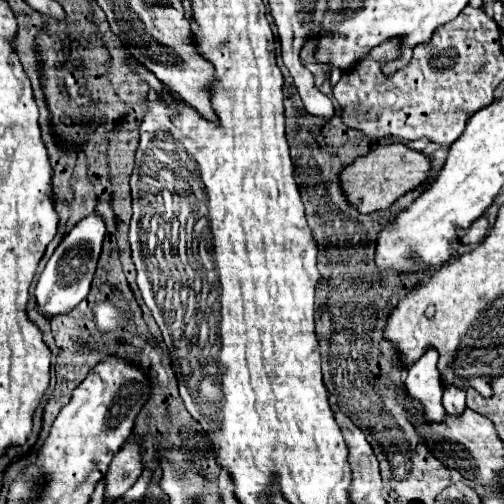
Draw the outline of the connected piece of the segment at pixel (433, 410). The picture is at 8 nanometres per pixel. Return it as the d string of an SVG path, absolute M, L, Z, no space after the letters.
M428 348L426 354L408 368L408 376L404 380L408 396L422 406L422 420L428 424L444 422L444 408L442 408L442 382L438 374L438 352L434 348Z

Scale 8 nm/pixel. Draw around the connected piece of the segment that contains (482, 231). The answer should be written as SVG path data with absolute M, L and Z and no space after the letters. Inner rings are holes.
M480 216L476 220L476 224L472 224L470 230L462 236L462 242L464 244L476 244L476 242L480 242L486 236L486 228L488 228L488 220L486 220L486 216Z

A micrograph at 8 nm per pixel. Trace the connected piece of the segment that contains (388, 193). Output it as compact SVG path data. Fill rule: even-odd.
M384 144L372 150L370 154L360 156L348 166L344 166L340 172L340 188L346 200L360 214L372 214L376 210L388 208L402 194L420 186L428 178L428 172L430 172L430 162L426 154L410 150L404 144Z

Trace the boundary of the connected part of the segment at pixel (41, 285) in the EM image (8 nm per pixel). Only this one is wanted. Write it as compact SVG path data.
M94 212L88 218L80 220L78 226L72 228L72 232L68 236L64 236L64 240L60 242L60 246L54 250L54 254L50 256L44 272L38 278L36 284L36 304L38 304L38 312L44 318L54 318L54 316L62 316L72 312L90 292L90 282L94 278L96 272L96 262L102 250L102 240L104 240L106 228L102 218Z

